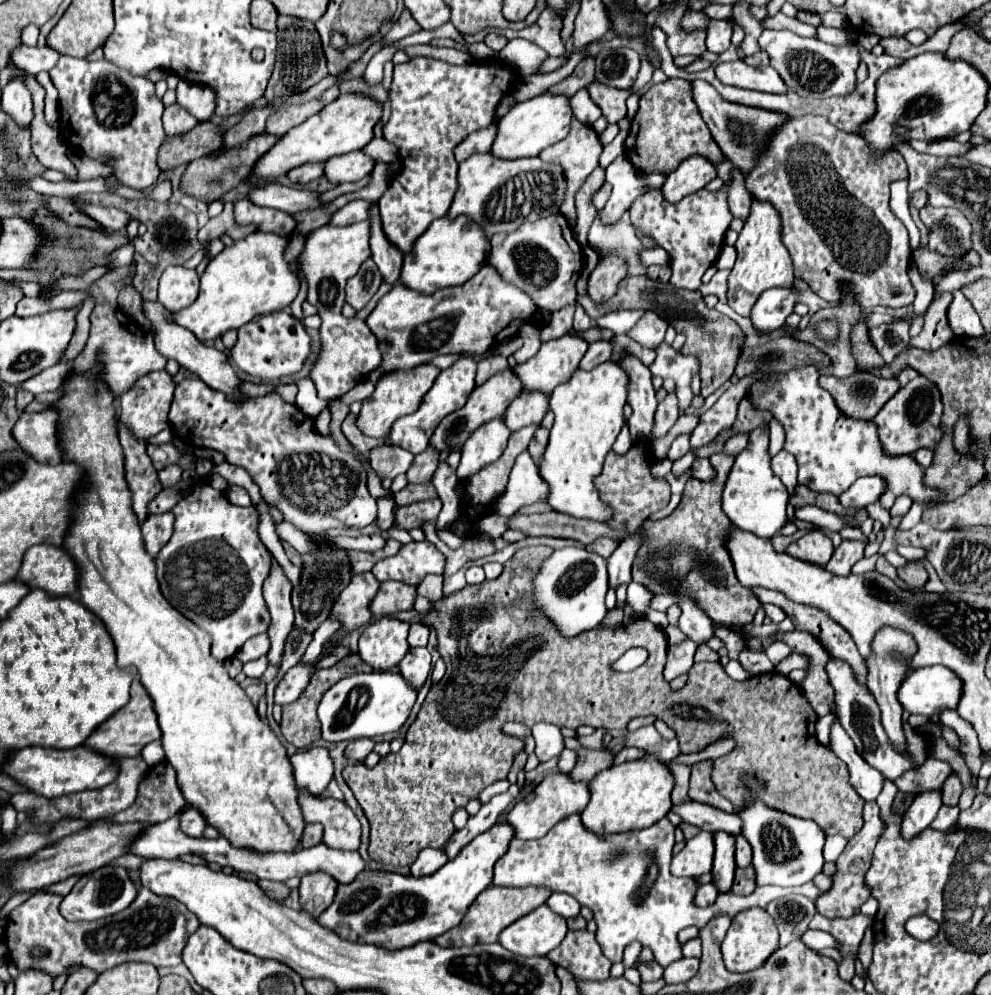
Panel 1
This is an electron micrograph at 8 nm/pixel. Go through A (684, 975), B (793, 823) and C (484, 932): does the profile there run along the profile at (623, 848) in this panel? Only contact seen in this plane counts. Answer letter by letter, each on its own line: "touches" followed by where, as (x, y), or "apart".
A: touches (673, 962)
B: touches (775, 885)
C: touches (522, 886)

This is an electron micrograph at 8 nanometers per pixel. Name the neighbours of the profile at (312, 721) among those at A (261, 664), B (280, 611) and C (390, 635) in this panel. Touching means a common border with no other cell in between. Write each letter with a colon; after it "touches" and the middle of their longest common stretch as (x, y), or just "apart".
A: apart
B: apart
C: touches (364, 661)

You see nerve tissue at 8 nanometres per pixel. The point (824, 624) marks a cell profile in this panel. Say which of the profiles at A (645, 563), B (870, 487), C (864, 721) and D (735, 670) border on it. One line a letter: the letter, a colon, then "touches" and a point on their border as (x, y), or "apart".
A: touches (756, 597)
B: apart
C: touches (851, 671)
D: apart

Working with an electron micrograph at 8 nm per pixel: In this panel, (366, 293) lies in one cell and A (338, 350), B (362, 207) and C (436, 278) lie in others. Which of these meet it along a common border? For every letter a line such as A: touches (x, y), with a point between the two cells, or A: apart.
A: touches (353, 276)
B: apart
C: apart

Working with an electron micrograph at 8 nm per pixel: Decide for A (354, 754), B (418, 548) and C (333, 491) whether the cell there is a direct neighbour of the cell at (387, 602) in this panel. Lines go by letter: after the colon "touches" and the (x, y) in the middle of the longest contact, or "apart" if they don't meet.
A: apart
B: touches (399, 581)
C: apart

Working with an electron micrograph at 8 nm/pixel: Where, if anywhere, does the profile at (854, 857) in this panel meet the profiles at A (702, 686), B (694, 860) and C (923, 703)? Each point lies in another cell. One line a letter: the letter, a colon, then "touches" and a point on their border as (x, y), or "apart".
A: touches (863, 822)
B: apart
C: apart

